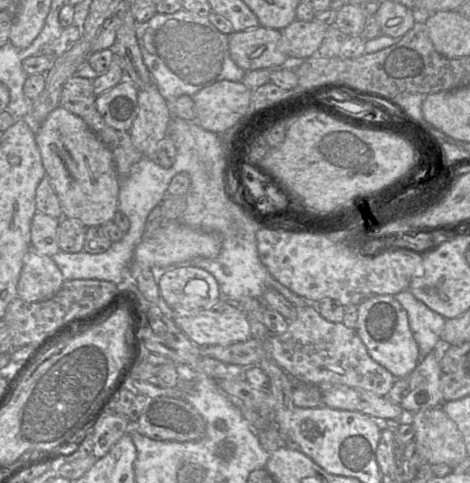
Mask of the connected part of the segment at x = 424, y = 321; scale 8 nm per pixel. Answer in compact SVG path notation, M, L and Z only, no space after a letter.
M402 291L394 298L405 309L409 327L419 347L420 360L440 347L440 335L446 319L429 309L409 291Z

